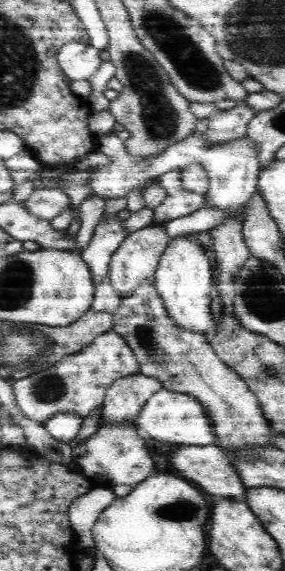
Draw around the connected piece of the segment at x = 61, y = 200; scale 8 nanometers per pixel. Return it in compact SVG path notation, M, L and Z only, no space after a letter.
M55 187L34 188L25 204L28 212L40 220L51 220L60 212L66 212L71 208L70 196Z

